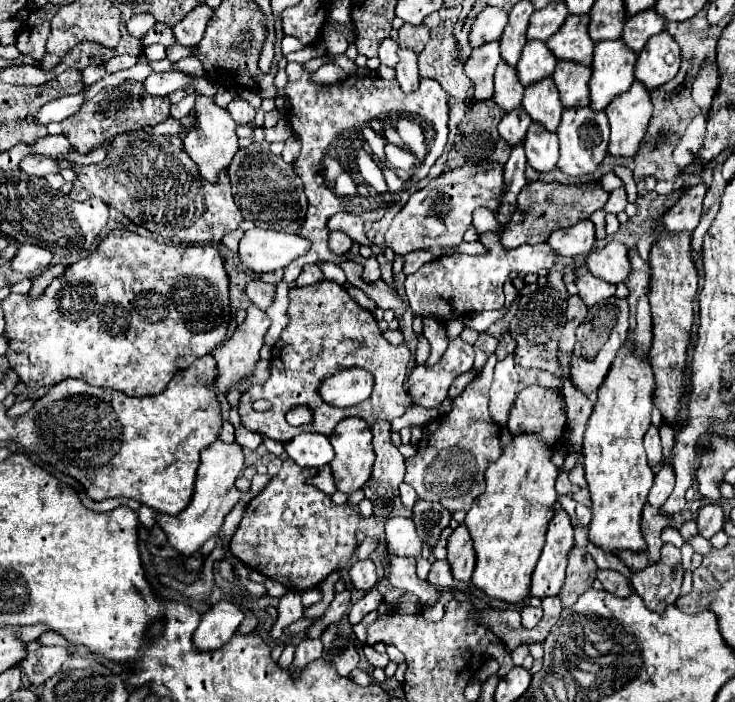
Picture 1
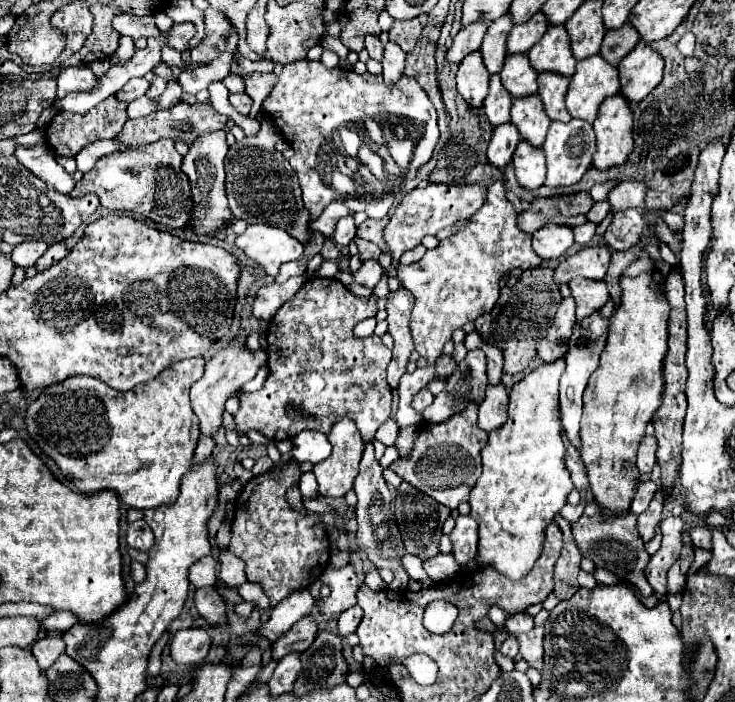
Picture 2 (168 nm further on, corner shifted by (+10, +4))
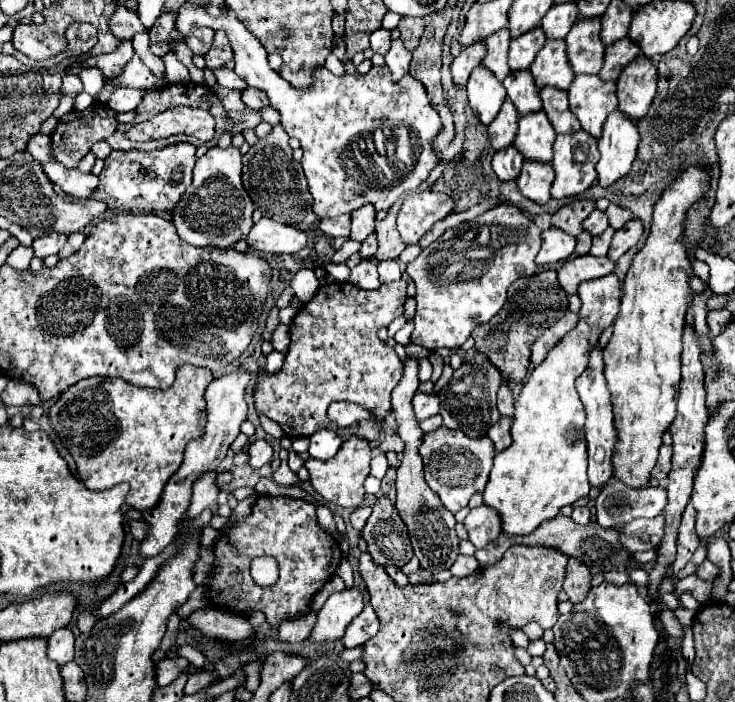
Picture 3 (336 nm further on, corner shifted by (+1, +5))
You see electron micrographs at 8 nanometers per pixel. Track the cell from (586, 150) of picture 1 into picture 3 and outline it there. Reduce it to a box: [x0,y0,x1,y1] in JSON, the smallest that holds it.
[551,130,597,198]

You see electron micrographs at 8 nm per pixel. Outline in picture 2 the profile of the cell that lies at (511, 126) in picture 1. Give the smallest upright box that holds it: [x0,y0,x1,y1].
[488,123,520,169]

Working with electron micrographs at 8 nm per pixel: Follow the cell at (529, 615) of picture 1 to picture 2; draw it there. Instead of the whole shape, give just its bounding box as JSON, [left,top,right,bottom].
[506,613,534,635]

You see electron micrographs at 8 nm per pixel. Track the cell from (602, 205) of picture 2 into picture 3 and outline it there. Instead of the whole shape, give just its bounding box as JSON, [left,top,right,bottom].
[583,210,609,236]

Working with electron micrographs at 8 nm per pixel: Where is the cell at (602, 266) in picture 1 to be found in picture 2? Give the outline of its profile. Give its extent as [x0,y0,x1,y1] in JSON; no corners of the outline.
[554,247,610,285]

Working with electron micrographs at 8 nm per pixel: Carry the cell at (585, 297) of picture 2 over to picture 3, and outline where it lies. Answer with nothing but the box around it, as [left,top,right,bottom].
[483,274,621,534]

